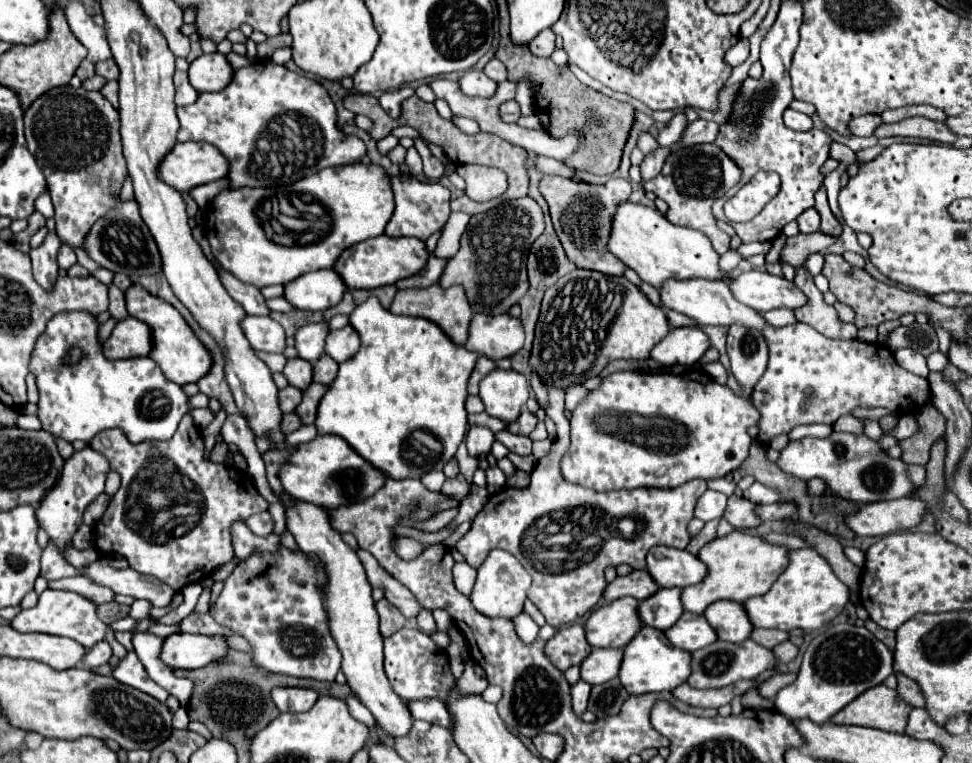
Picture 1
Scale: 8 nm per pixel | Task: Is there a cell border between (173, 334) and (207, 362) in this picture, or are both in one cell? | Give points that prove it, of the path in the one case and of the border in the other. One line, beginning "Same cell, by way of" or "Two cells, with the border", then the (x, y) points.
Same cell, by way of (206, 359)

